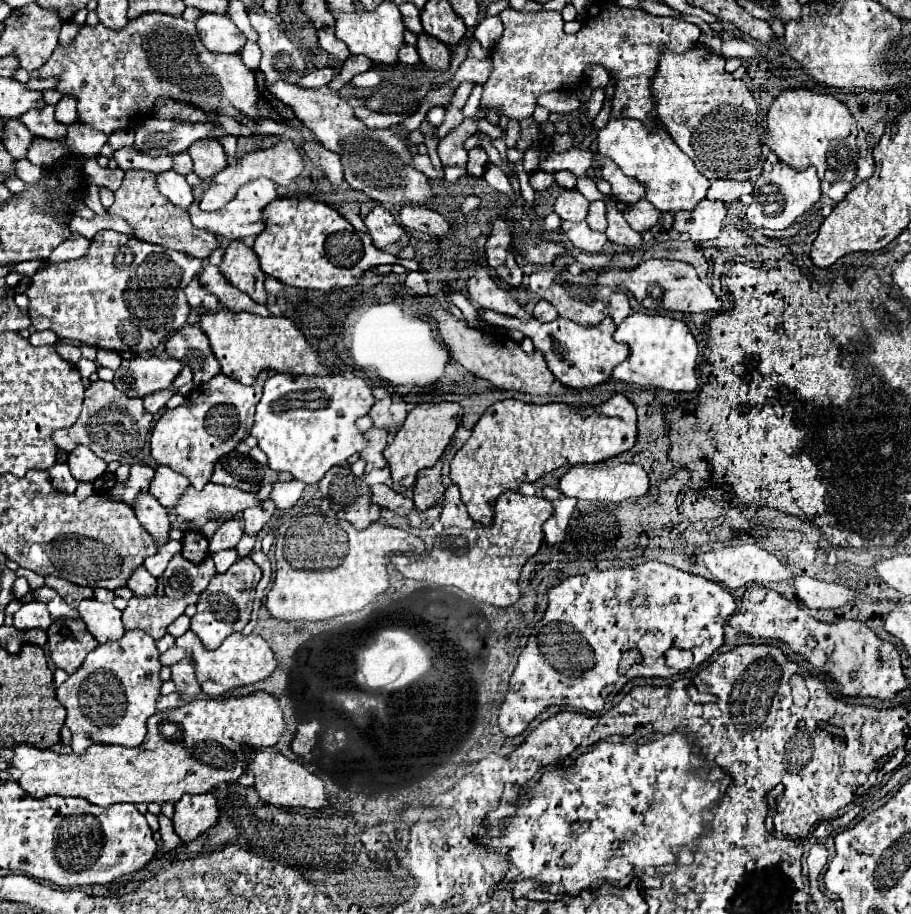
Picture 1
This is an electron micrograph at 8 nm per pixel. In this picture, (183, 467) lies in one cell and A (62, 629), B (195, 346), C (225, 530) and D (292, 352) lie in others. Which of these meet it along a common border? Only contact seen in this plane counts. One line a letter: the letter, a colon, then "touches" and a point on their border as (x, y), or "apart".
A: apart
B: touches (210, 379)
C: apart
D: touches (241, 382)

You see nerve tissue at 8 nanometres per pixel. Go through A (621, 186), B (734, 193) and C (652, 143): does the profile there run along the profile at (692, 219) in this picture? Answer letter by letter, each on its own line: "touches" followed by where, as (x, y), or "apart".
A: apart
B: touches (713, 200)
C: touches (692, 209)

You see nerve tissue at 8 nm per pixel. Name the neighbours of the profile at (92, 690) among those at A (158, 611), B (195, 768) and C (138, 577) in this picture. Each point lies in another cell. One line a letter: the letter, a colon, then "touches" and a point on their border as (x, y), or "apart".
A: touches (142, 631)
B: touches (117, 744)
C: apart

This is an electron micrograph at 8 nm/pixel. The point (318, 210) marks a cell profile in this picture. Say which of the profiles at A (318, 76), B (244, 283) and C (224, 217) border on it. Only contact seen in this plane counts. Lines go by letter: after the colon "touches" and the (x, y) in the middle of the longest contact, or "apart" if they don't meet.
A: apart
B: touches (259, 262)
C: touches (264, 217)

